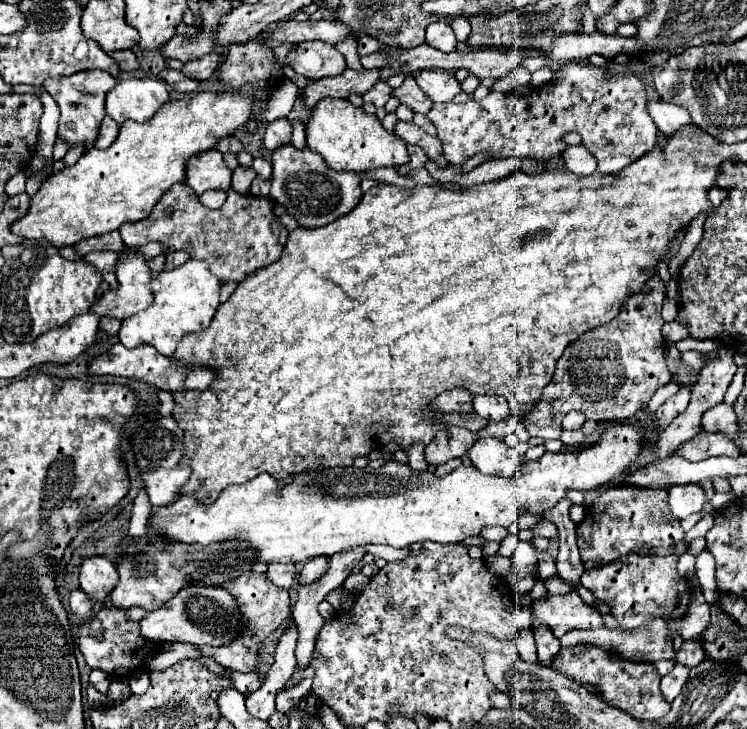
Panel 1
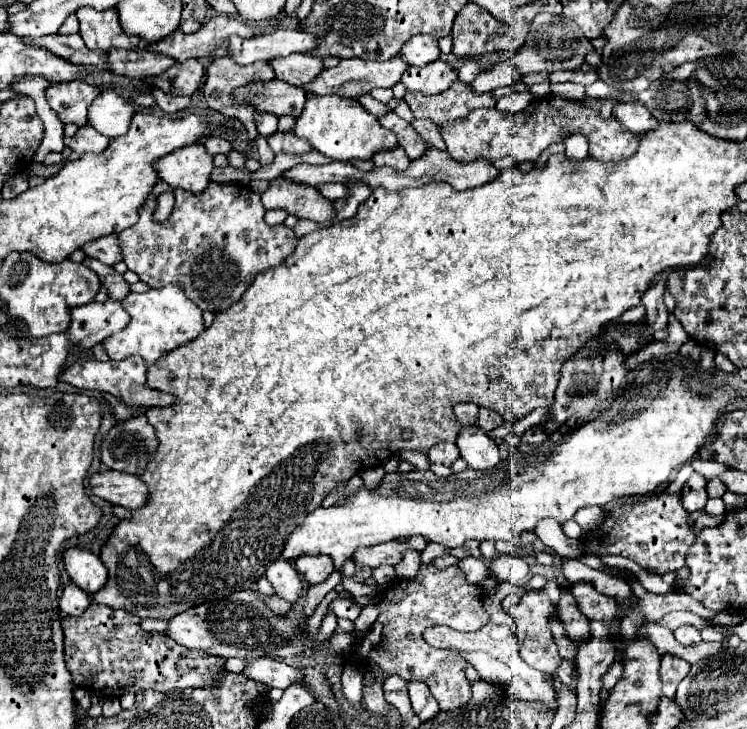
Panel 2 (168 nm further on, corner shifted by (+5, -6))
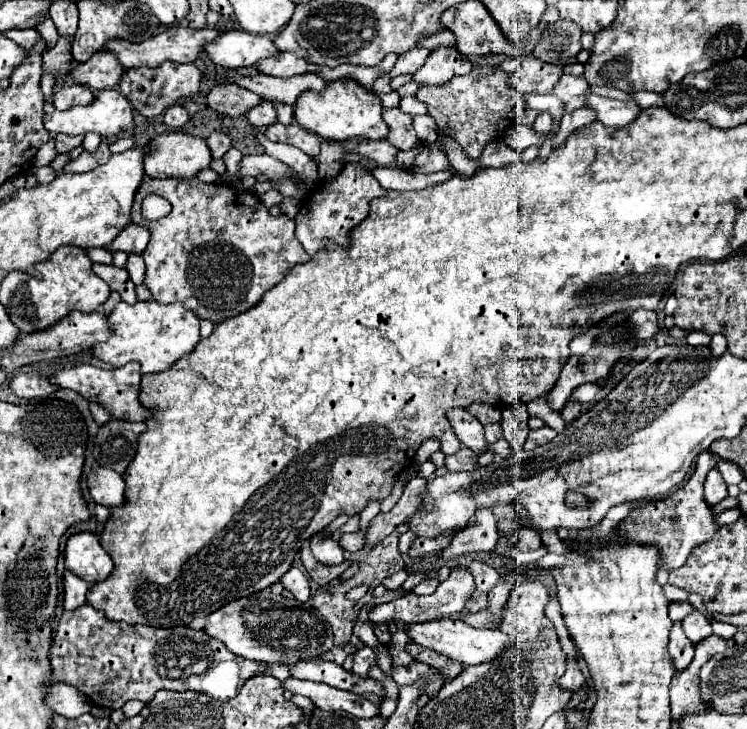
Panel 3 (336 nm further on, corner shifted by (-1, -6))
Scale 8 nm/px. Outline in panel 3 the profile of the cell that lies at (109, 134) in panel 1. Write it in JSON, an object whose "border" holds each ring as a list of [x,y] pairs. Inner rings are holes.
{"border":[[[64,133],[56,135],[56,151],[58,153],[68,153],[68,151],[72,151],[78,145],[80,145],[80,135],[74,135],[74,137],[64,135]]]}

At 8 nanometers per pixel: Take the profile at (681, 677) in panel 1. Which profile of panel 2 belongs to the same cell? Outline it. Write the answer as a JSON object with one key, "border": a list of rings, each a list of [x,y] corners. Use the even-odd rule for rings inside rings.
{"border":[[[662,655],[662,667],[660,667],[660,677],[662,677],[662,683],[664,683],[664,695],[666,697],[674,697],[676,693],[676,687],[678,683],[686,677],[688,669],[690,669],[690,663],[676,657],[676,655]]]}

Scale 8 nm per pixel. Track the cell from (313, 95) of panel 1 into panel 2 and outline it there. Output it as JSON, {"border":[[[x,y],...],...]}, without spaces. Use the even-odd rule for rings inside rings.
{"border":[[[266,81],[266,83],[248,83],[234,91],[234,101],[240,105],[242,99],[256,111],[272,115],[292,115],[298,117],[304,109],[310,93],[304,93],[300,87],[292,87],[286,81]]]}

